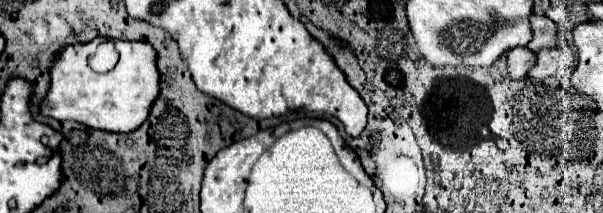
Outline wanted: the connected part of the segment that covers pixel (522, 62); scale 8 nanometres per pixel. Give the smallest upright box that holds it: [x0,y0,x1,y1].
[508,48,536,80]

